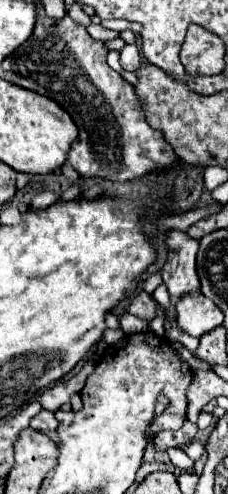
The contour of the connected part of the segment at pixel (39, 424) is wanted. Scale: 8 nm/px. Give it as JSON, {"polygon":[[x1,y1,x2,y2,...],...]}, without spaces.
{"polygon":[[41,410,37,416,33,416,31,418,31,428,33,430,39,430,39,432,55,432,57,430,57,418,55,418,55,414,53,412,49,412,49,410]]}

